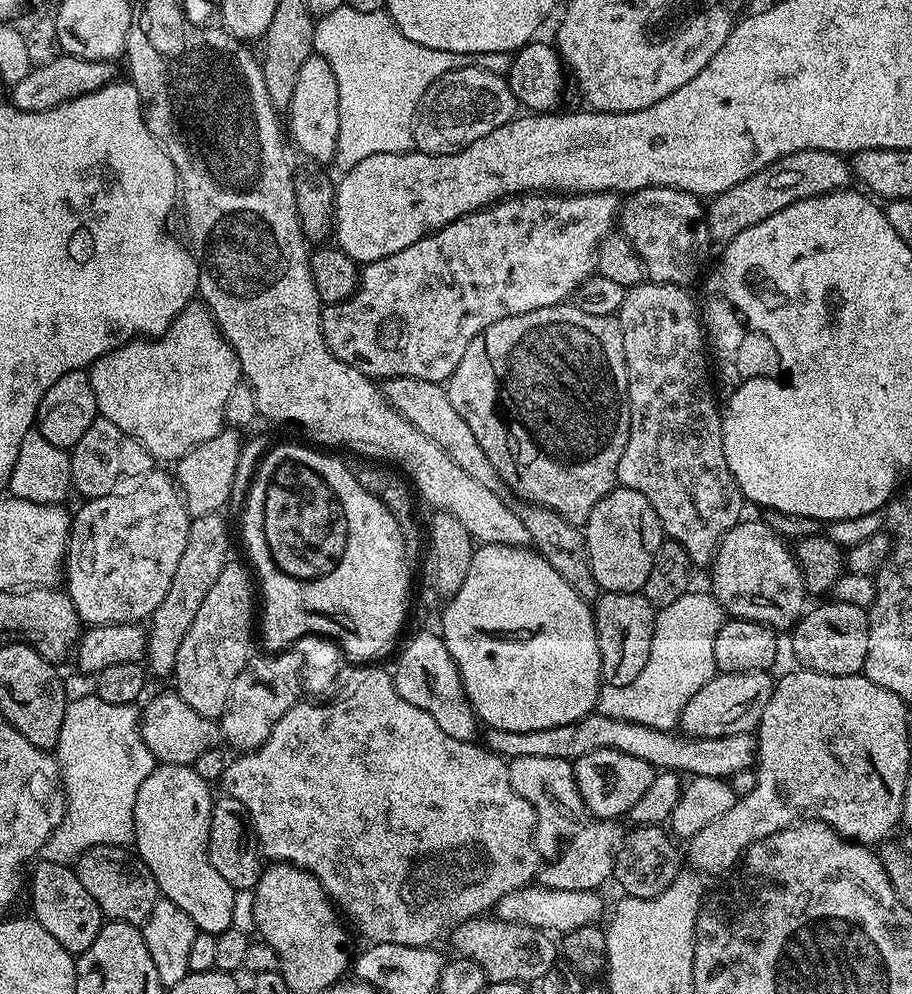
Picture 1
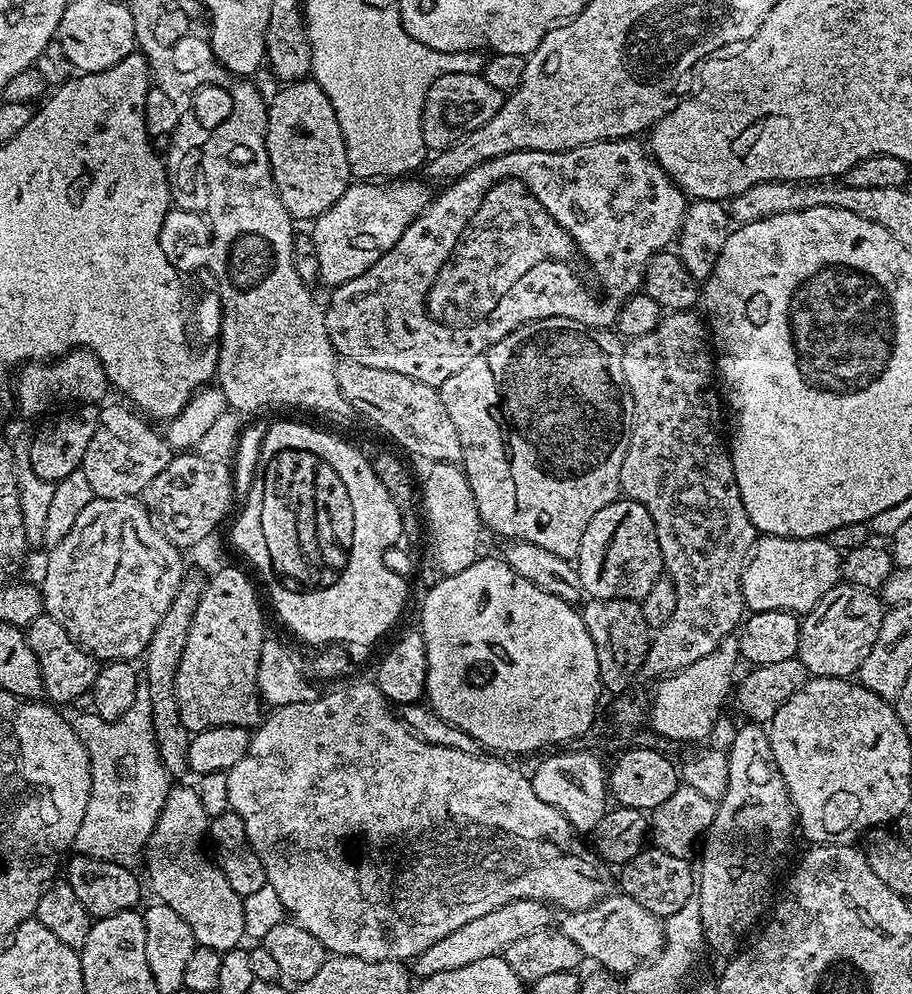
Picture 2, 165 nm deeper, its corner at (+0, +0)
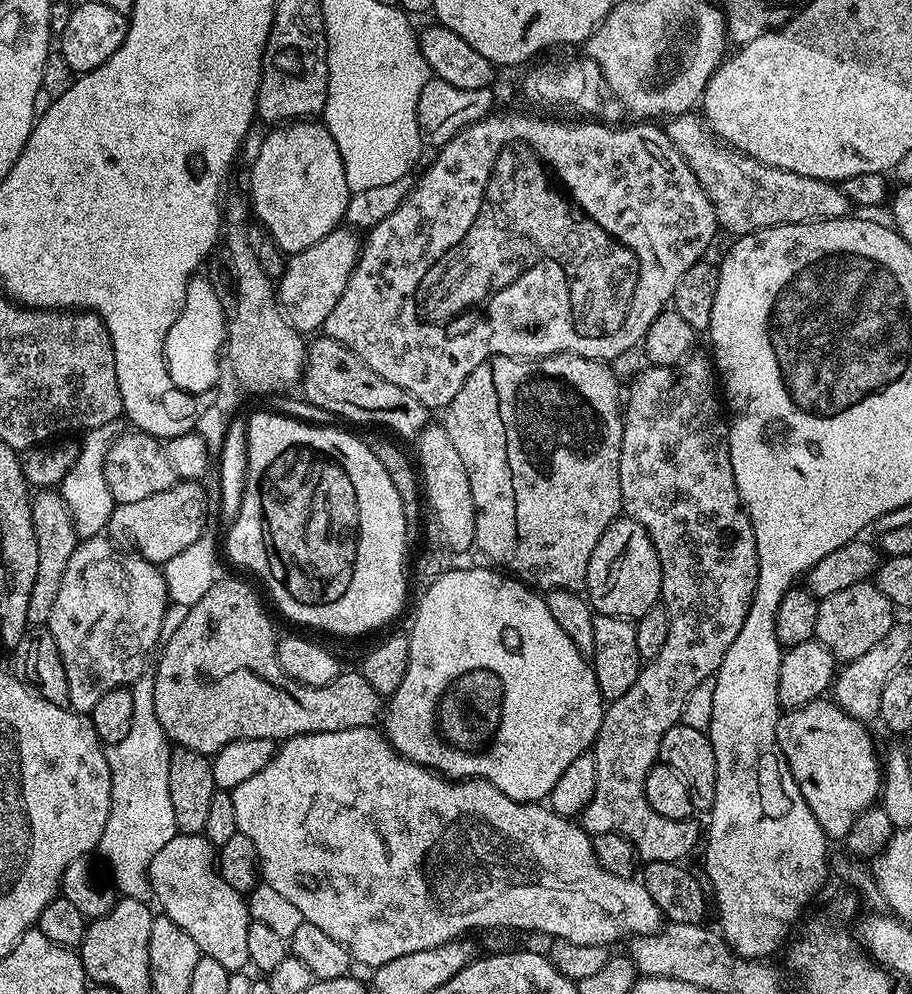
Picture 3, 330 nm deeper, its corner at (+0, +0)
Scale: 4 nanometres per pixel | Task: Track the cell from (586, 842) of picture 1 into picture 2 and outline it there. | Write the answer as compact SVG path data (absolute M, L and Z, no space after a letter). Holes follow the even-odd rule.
M515 900L506 906L498 906L498 910L490 910L490 914L472 919L466 922L466 926L458 926L454 934L446 934L446 938L440 938L434 942L434 946L422 950L422 954L418 954L414 961L415 975L423 978L442 974L442 970L458 970L458 966L468 966L470 962L478 962L478 958L501 955L510 942L518 942L518 938L534 934L537 928L549 927L553 923L551 911L553 909L542 900Z

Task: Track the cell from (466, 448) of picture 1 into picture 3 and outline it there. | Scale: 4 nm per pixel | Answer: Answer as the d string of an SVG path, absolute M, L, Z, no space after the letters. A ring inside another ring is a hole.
M320 334L316 341L309 343L304 358L302 389L304 396L316 408L325 408L328 412L337 412L348 420L357 420L360 424L381 424L400 436L419 437L420 431L430 423L430 410L414 394L394 382L386 382L374 370L370 370L346 346L334 342L328 336Z

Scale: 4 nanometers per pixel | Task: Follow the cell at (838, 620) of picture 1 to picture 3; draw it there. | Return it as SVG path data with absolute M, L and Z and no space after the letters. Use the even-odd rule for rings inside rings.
M865 582L846 586L846 590L838 590L838 594L830 594L820 600L818 606L818 626L816 627L815 639L830 654L836 657L837 661L847 662L854 658L862 658L870 646L878 646L882 638L891 630L894 623L894 606L878 590L875 583Z

